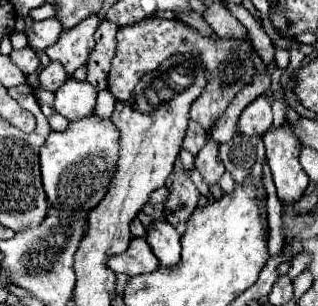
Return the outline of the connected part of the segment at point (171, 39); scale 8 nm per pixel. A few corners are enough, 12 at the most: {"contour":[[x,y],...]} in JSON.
{"contour":[[145,18],[117,32],[109,90],[129,100],[143,74],[197,54],[207,74],[191,120],[211,130],[249,80],[251,40]]}

